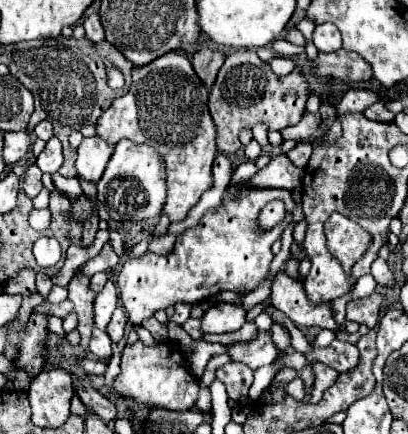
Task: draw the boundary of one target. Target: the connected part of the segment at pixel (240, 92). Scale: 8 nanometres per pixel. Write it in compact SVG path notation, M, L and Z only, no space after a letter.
M233 50L233 52L229 52L227 58L225 58L225 64L221 66L221 70L217 74L217 80L211 88L209 102L207 102L211 118L213 118L215 128L217 128L217 150L227 154L227 156L233 156L241 148L239 130L243 126L251 128L257 122L265 122L269 126L269 130L283 130L287 126L297 124L301 120L303 112L305 112L305 102L307 102L307 82L305 82L305 76L299 70L293 70L289 76L279 78L271 72L267 62L259 60L259 56L253 50Z

